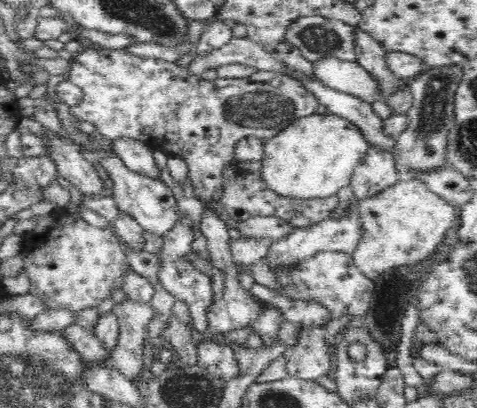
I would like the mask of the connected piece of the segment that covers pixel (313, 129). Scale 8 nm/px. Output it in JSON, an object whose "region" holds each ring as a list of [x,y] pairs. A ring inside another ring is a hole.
{"region":[[[314,113],[298,118],[283,127],[278,134],[262,139],[262,156],[259,159],[258,174],[263,186],[278,196],[302,200],[331,197],[341,188],[351,185],[354,169],[366,154],[368,144],[356,125],[333,114]]]}

